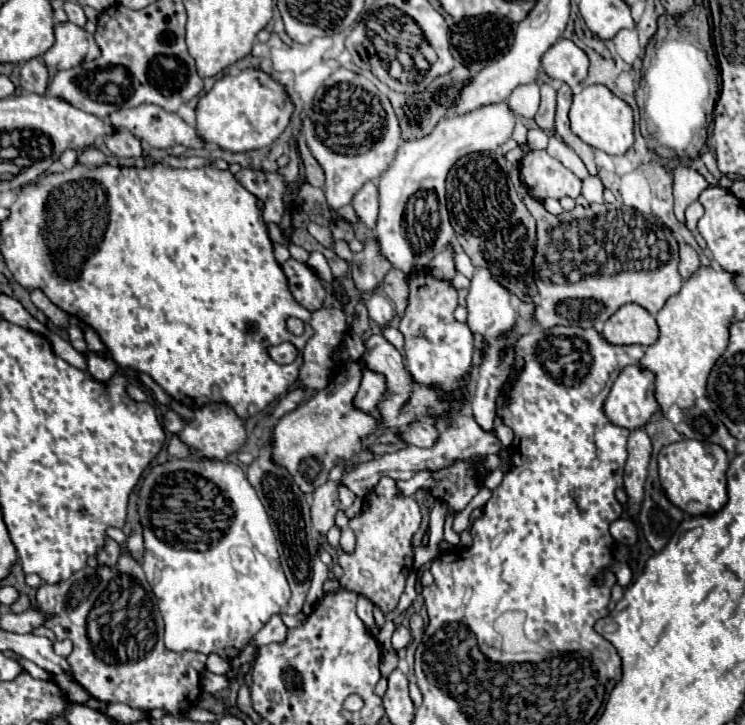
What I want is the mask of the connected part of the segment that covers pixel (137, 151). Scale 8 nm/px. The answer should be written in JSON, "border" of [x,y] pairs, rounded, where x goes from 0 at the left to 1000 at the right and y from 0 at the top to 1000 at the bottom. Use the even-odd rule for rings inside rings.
{"border":[[[161,179],[153,188],[142,188],[140,190],[145,207],[156,215],[156,218],[166,218],[166,215],[191,215],[191,201],[188,193],[172,182],[172,179]]]}

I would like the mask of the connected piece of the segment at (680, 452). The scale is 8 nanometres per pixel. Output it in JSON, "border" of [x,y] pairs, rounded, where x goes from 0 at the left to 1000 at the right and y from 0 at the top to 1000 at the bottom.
{"border":[[[913,607],[897,612],[883,626],[886,668],[897,690],[923,709],[956,709],[964,706],[974,690],[974,648],[977,629],[969,615],[940,610],[940,607]]]}

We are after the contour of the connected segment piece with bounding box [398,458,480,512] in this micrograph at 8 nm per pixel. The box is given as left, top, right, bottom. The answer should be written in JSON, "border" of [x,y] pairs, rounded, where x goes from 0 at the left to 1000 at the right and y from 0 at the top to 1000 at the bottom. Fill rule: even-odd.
{"border":[[[639,632],[631,637],[609,637],[588,651],[561,651],[545,665],[534,665],[540,681],[553,684],[558,676],[574,676],[583,687],[596,690],[604,703],[623,703],[644,676],[639,662]]]}

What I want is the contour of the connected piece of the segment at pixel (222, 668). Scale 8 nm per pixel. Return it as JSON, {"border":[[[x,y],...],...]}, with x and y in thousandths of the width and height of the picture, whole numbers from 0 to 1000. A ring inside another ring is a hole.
{"border":[[[282,902],[279,913],[277,913],[277,921],[282,927],[287,927],[287,930],[303,930],[306,921],[309,921],[309,916],[303,910],[298,910],[293,902]]]}

